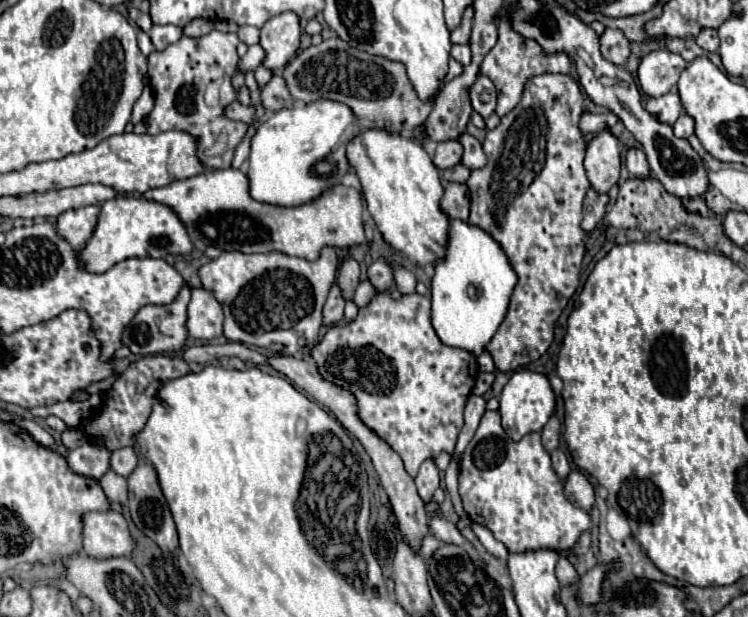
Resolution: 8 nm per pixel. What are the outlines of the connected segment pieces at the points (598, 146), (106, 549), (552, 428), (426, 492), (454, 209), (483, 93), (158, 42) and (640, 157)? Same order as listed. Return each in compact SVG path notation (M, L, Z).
M606 127L600 131L586 149L584 167L592 189L598 193L608 193L620 177L620 139Z
M86 513L84 515L84 551L94 559L130 557L136 541L130 535L122 513Z
M556 415L550 417L550 421L546 423L546 427L542 429L542 445L548 453L552 453L558 447L558 439L560 439L560 421L556 419Z
M432 459L424 461L420 465L420 471L416 475L416 487L418 487L418 493L424 501L430 501L432 499L432 493L438 489L438 483L440 483L440 475L438 475L438 467L434 465Z
M446 183L442 209L450 215L450 219L464 219L464 221L468 219L470 197L468 197L466 183Z
M480 75L476 79L476 83L470 87L470 99L472 99L474 111L480 113L484 119L488 119L496 109L496 87L494 87L494 83L486 75Z
M152 25L150 39L158 51L162 51L166 45L176 43L182 37L182 27L176 25Z
M630 149L626 153L626 167L628 167L630 177L638 177L638 179L650 177L650 167L642 149Z

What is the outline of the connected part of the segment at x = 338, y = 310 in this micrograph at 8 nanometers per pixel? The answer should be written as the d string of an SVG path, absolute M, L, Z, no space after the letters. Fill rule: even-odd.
M332 285L330 295L328 295L328 301L326 301L324 311L322 311L322 325L330 327L330 325L342 321L342 317L344 317L344 303L346 301L342 299L338 285Z

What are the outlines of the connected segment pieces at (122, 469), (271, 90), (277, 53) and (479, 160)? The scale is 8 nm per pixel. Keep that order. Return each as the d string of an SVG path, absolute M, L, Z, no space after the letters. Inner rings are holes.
M122 447L110 453L110 467L122 477L128 477L136 465L138 465L138 455L134 447Z
M274 73L272 79L262 87L262 105L268 111L280 111L284 107L292 107L294 105L292 95L290 95L282 75Z
M292 11L272 17L264 23L260 45L266 49L264 67L282 69L300 47L300 19Z
M462 133L460 135L460 141L464 145L464 157L462 157L462 163L468 167L468 169L480 169L486 165L486 155L482 151L482 143L478 143L472 135L468 133Z

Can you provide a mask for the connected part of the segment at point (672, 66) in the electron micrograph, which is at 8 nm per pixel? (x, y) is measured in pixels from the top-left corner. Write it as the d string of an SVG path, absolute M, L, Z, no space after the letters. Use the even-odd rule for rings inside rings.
M668 51L648 53L638 69L638 79L646 97L658 97L676 89L680 73L686 69L686 61Z

